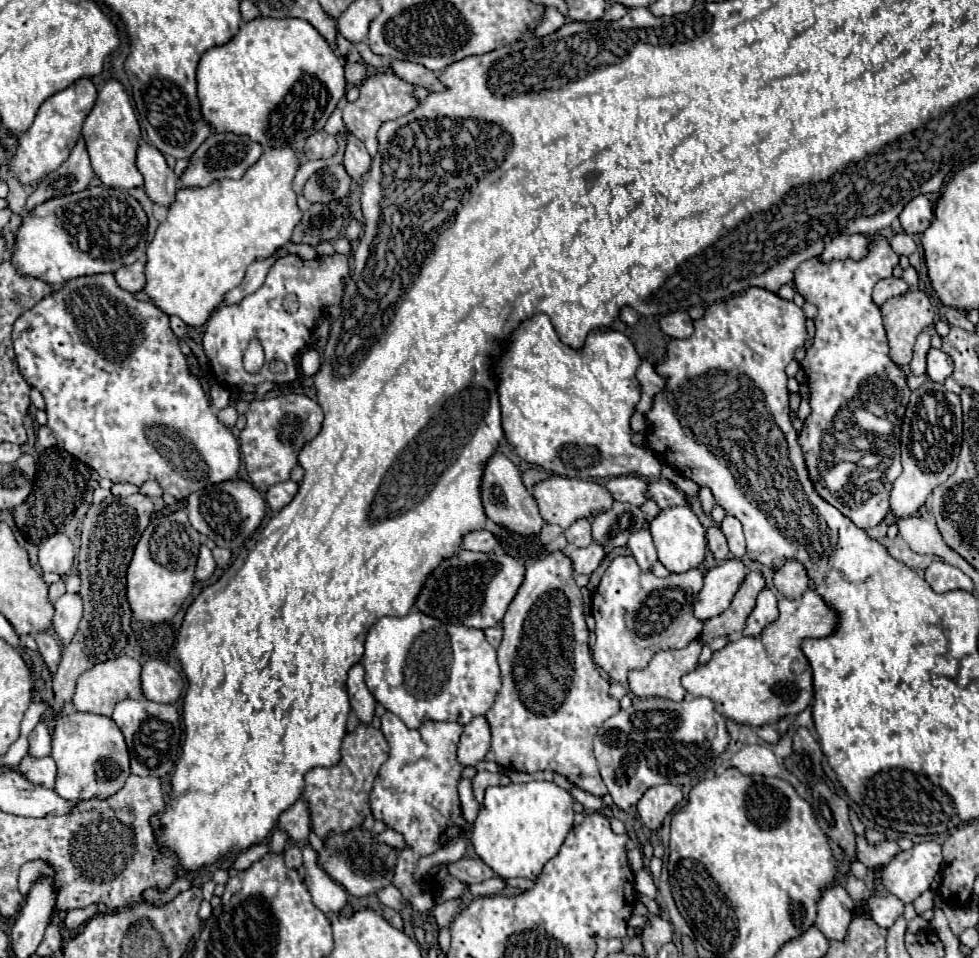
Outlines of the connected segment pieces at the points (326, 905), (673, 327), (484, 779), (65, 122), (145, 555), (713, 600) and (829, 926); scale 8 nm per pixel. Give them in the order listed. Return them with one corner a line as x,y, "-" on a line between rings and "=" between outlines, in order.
305,843
303,845
303,865
307,869
305,883
309,887
309,893
313,897
313,903
323,913
339,913
347,901
347,893
341,885
337,885
325,871
321,871
315,863
315,849
=
673,311
659,317
659,325
669,337
675,337
675,339
685,339
693,335
693,321
683,311
=
479,771
473,777
473,795
475,799
481,803
483,801
483,793
489,785
499,785
501,781
501,773
489,773
489,771
=
79,79
77,83
69,85
67,89
51,95
37,111
33,125
19,137
15,153
11,157
11,171
19,177
21,183
41,181
45,175
55,171
67,157
69,149
75,147
77,139
81,137
81,125
89,111
93,109
97,99
97,89
91,79
=
183,509
171,515
157,517
149,523
135,547
133,559
127,569
127,599
133,611
133,619
163,623
181,609
193,587
199,543
199,533
191,527
=
727,559
717,567
709,569
705,573
705,585
695,599
695,617
707,621
723,613
729,607
747,573
749,565
745,565
741,559
=
835,881
831,887
825,887
817,901
817,919
815,925
829,939
843,939
847,933
847,925
853,917
855,903
845,891
845,887

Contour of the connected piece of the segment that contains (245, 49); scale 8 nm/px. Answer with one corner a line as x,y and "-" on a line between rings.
257,17
249,23
241,23
239,27
239,33
225,45
217,45
217,47
211,47
207,49
201,59
199,59
199,65
197,65
197,97
199,97
199,103
201,103
201,115
205,119
205,123
209,123
209,127
215,131
215,133
235,133
235,135
247,135
249,139
257,141
261,147
273,147
273,149
279,149
279,147
293,147
293,149
299,149
303,145
303,141
307,137
311,137
313,133
321,131
329,119
329,115
333,113
333,109
337,107
337,101
345,95
345,77
343,77
343,71
345,71
345,61
335,55
329,47
329,43
319,35
319,31
303,21
303,19
271,19
271,17

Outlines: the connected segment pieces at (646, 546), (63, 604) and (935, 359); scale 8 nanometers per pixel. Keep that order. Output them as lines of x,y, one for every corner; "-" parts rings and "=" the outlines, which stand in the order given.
639,529
639,531
633,531
629,535
629,541
627,541
633,557
637,559
639,567
645,569
645,571
651,571
651,565
657,561
657,551
655,551
655,545
653,545
653,539
651,539
651,533
647,529
=
65,593
55,601
55,615
51,627
61,647
67,647
71,643
77,625
81,621
81,615
83,615
83,601
79,595
=
929,349
927,355
927,375
935,383
943,383
953,373
953,361
941,349

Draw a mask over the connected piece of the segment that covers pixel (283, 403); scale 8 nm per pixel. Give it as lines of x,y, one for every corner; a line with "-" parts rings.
279,395
279,397
273,397
273,399
255,399
251,401
251,407
247,411
247,427
241,431
239,435
239,441
241,441
241,453
243,453
243,459
245,459
245,467
247,467
247,473
253,481
253,487
261,493
265,493
271,485
275,483
283,483
289,479
289,473
291,469
297,465
297,455
299,451
319,435
321,431
321,423
323,423
323,411
321,407
305,397
305,395

